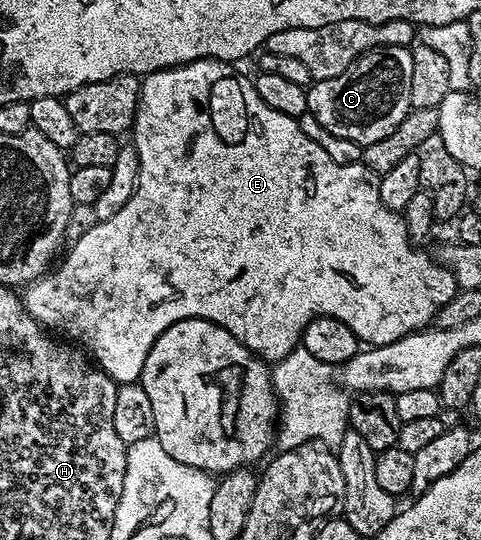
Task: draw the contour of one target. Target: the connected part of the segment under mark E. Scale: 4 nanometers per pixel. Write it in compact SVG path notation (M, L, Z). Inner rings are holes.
M197 61L195 63L185 63L180 68L170 67L166 71L156 71L152 75L143 76L140 84L140 107L136 110L136 121L132 124L132 130L130 132L130 138L133 139L131 139L131 142L135 146L136 152L138 153L138 161L140 162L136 192L130 197L130 201L126 201L126 205L122 205L122 209L118 209L118 213L114 213L114 217L97 221L94 229L90 233L86 233L77 243L71 244L71 246L67 248L68 256L66 256L66 251L66 254L63 256L63 259L65 258L64 264L62 264L60 268L57 266L55 269L49 270L48 274L42 276L42 278L36 280L34 283L27 284L27 286L23 288L22 298L24 308L40 322L41 327L51 329L53 332L65 331L65 333L69 335L69 337L67 336L69 340L77 339L77 341L72 341L75 341L77 344L85 343L85 345L80 345L87 348L91 358L95 360L100 370L108 374L117 385L134 383L139 380L140 374L142 373L142 365L146 361L148 351L154 345L154 341L166 328L177 323L179 319L209 319L212 323L216 323L222 329L229 331L239 343L246 345L246 349L252 352L257 359L262 359L269 365L275 365L280 359L287 357L287 355L298 346L301 340L303 340L306 325L310 325L310 321L314 321L319 315L334 317L338 321L350 325L350 329L354 329L354 333L360 338L361 344L381 347L387 343L398 341L403 335L410 335L414 331L427 328L429 324L435 320L440 308L454 298L458 292L456 278L453 277L451 270L449 270L443 262L437 261L437 263L435 263L426 252L420 251L424 249L409 242L407 225L404 221L403 214L398 211L388 211L386 205L382 203L380 180L369 167L365 167L363 162L339 163L338 161L334 161L330 157L330 153L326 153L320 145L317 143L309 143L308 139L300 133L299 126L294 125L293 120L284 118L284 115L277 111L270 111L267 105L260 102L253 88L251 86L244 87L243 81L236 79L235 73L228 71L228 67L229 64L224 61ZM380 259L384 259L384 339L380 339L380 335L376 335L376 331L380 331L380 307L376 307L376 287L380 287L380 283L376 283L376 275L380 275Z

